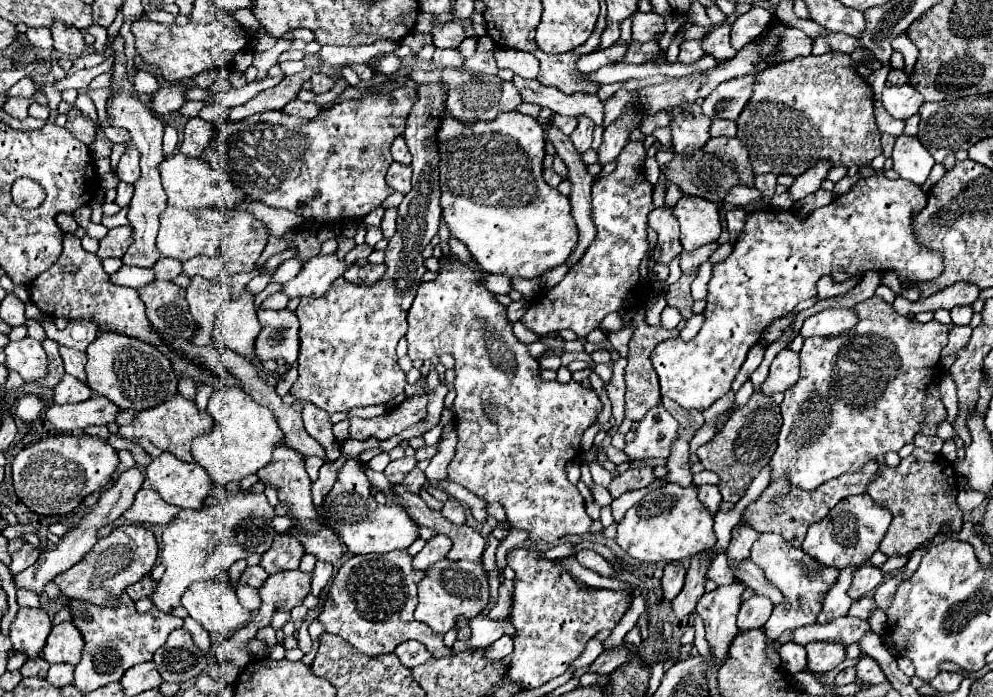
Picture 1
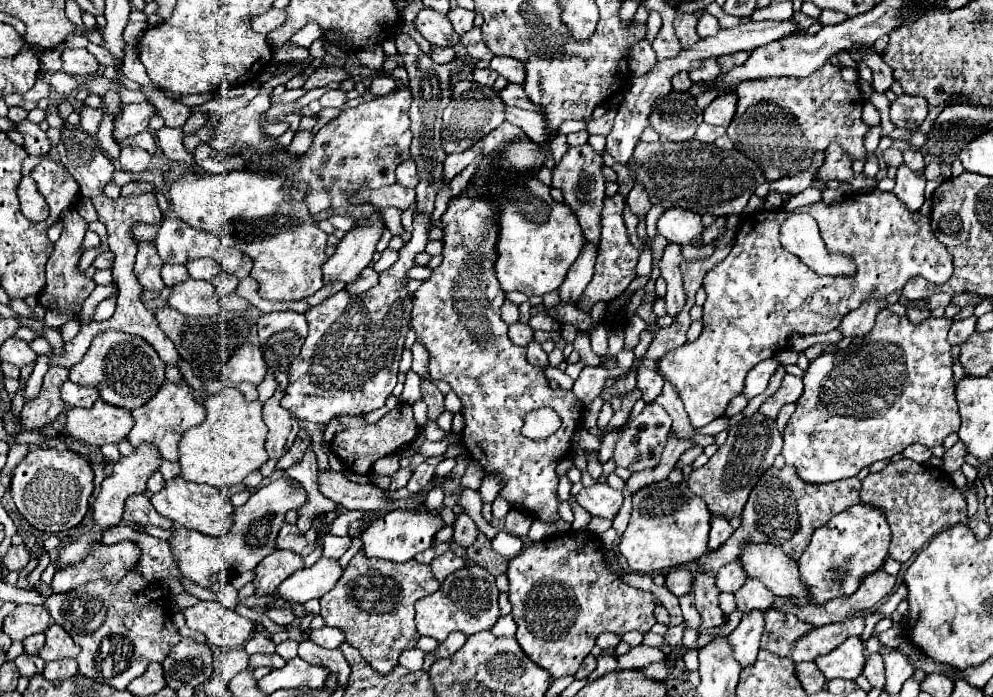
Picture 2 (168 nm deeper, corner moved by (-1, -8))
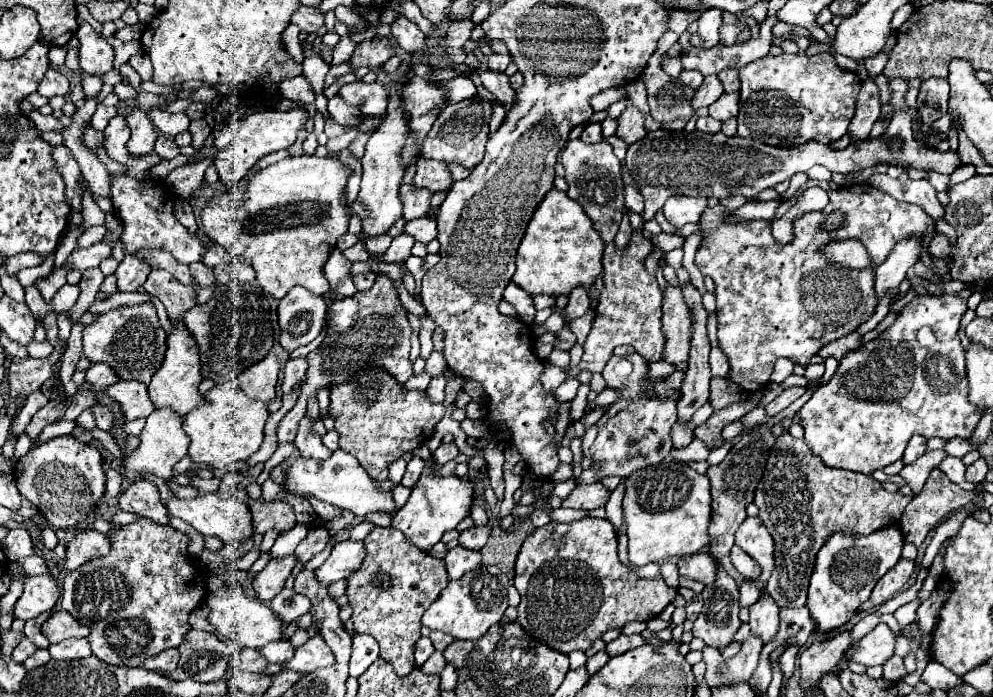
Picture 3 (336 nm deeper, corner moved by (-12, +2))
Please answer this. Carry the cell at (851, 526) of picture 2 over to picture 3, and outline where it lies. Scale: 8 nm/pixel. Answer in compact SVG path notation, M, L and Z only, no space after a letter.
M884 527L870 535L844 535L836 533L818 551L816 567L810 577L806 607L820 633L828 633L846 625L858 607L870 597L878 579L888 573L900 559L904 539L896 527Z

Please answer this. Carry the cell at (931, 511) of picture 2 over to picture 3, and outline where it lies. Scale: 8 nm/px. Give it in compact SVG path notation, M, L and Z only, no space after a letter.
M934 469L934 473L930 473L930 477L928 477L928 481L926 481L926 485L922 489L922 493L916 495L908 503L908 507L906 507L906 511L904 511L902 519L900 519L900 531L902 531L904 541L914 543L918 547L926 539L928 531L936 527L938 521L944 521L952 511L958 511L958 509L970 505L972 501L974 501L974 493L972 491L960 489L944 473L940 473L938 469Z

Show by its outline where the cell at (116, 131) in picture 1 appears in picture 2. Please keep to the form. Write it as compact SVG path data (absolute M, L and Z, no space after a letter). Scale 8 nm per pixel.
M143 131L143 133L135 135L135 137L129 137L129 139L121 139L121 143L119 143L119 145L121 145L121 147L125 147L125 145L143 147L143 149L149 149L149 153L155 153L155 149L157 149L153 135L151 135L151 133L147 133L147 131Z

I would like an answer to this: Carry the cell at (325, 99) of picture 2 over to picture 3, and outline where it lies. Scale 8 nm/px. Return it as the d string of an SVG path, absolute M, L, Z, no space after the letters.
M350 83L350 85L342 85L340 89L340 97L344 101L348 101L350 105L360 107L360 111L368 117L380 117L386 111L386 103L388 103L388 93L386 87L382 83Z

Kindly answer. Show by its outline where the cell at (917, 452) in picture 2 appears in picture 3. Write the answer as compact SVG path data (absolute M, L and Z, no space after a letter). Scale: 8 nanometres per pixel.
M914 435L904 451L904 457L902 457L902 463L908 465L908 463L914 463L918 457L922 457L926 451L926 439L920 437L920 435Z

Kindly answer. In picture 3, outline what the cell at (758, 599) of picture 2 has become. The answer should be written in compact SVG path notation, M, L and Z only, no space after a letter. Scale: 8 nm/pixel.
M764 595L750 607L750 627L752 635L760 637L764 643L770 643L780 627L780 607L772 601L772 597Z

